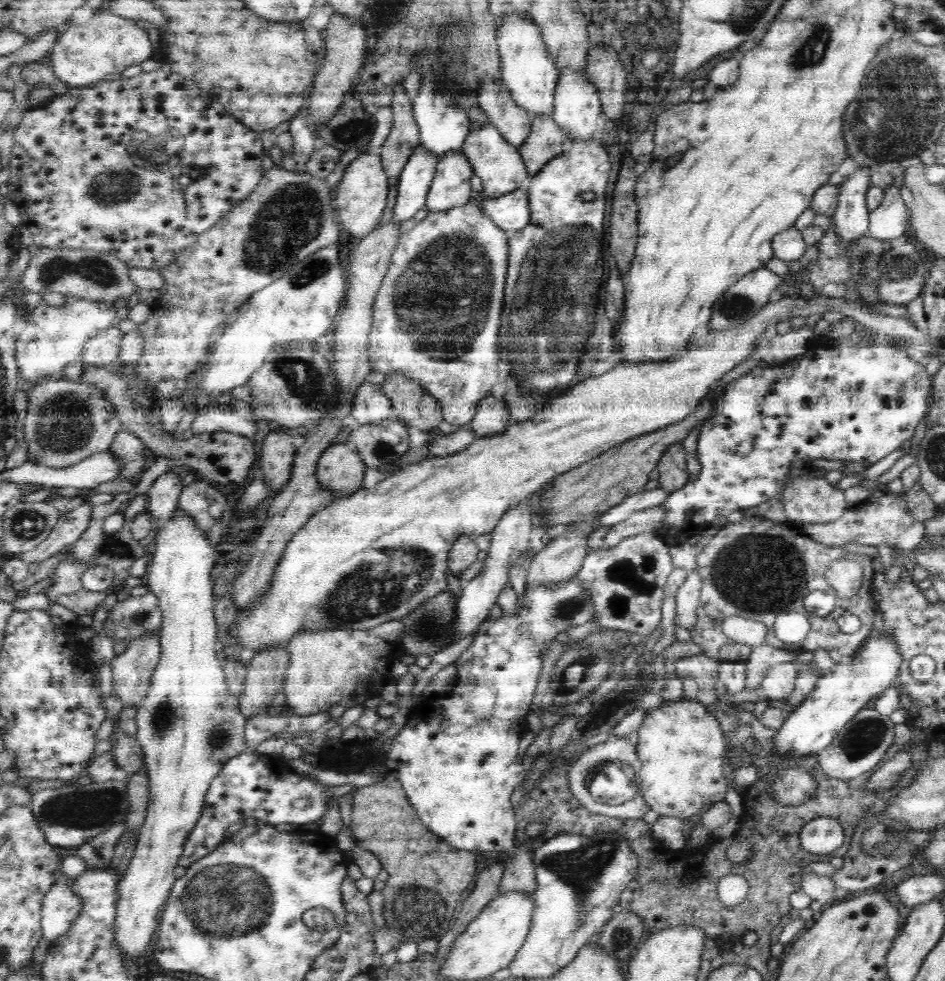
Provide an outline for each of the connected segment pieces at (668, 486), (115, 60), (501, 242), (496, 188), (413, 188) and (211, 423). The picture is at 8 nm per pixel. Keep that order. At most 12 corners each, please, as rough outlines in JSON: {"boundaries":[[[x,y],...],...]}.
{"boundaries":[[[682,442],[672,443],[656,466],[658,488],[688,485]],[[109,10],[66,24],[49,62],[69,87],[153,58],[148,33]],[[479,200],[399,238],[370,372],[468,424],[498,383],[511,234]],[[497,126],[471,131],[462,146],[484,183],[482,199],[530,178],[519,148]],[[419,146],[398,184],[394,222],[425,206],[439,158]],[[216,404],[196,412],[190,430],[232,431],[252,438],[257,422]]]}

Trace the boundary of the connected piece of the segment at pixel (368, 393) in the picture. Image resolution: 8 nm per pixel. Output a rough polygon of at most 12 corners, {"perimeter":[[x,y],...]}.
{"perimeter":[[364,381],[351,410],[359,425],[394,417],[391,400]]}

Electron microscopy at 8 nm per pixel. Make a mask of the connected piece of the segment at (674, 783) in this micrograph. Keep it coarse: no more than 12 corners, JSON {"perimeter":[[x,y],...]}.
{"perimeter":[[699,701],[643,712],[640,794],[695,819],[724,801],[726,740]]}

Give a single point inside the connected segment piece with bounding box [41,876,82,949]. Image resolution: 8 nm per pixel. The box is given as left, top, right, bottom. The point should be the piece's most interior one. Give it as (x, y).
(58, 912)

